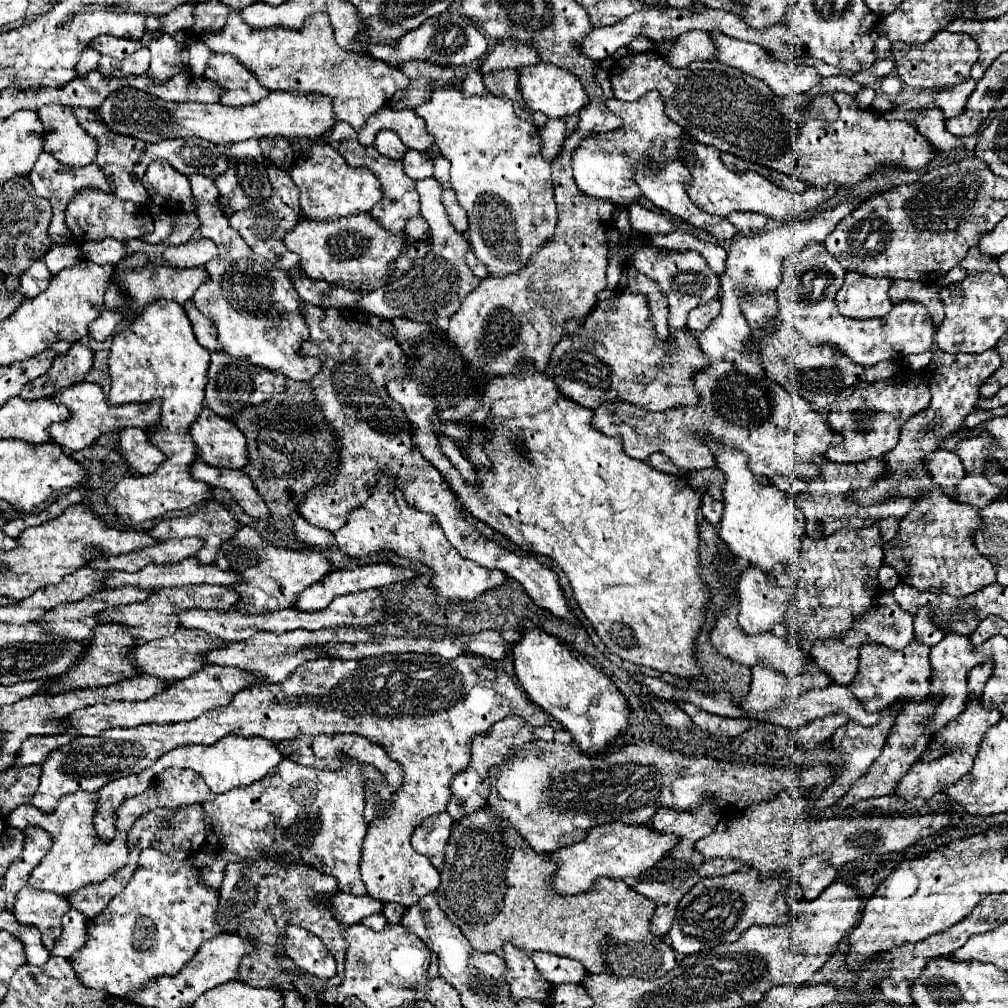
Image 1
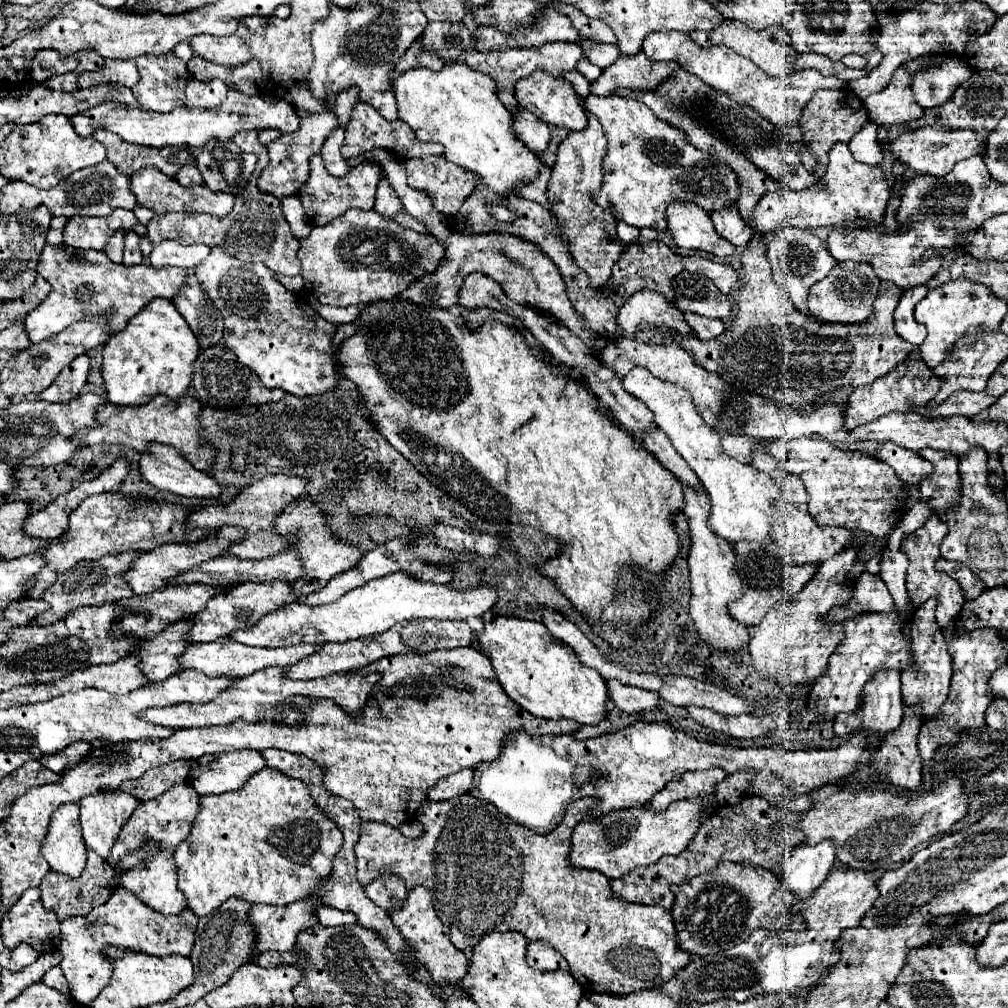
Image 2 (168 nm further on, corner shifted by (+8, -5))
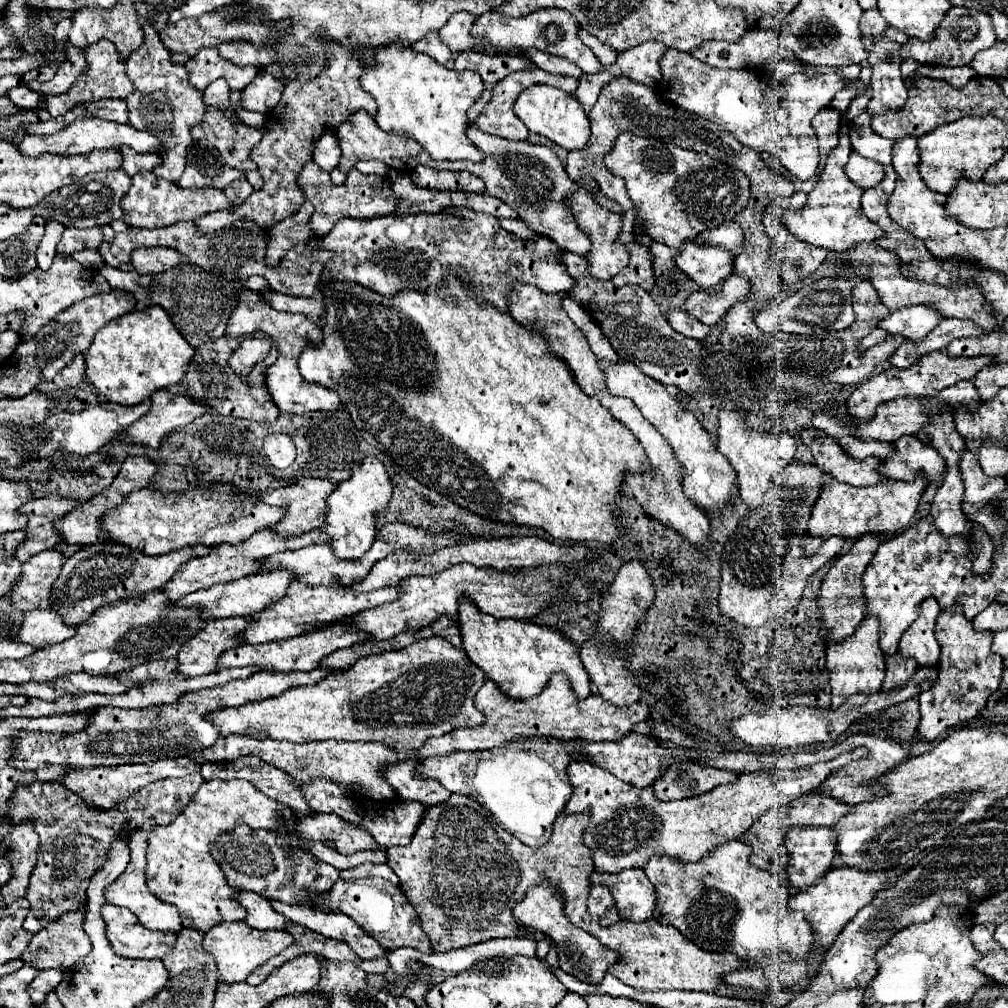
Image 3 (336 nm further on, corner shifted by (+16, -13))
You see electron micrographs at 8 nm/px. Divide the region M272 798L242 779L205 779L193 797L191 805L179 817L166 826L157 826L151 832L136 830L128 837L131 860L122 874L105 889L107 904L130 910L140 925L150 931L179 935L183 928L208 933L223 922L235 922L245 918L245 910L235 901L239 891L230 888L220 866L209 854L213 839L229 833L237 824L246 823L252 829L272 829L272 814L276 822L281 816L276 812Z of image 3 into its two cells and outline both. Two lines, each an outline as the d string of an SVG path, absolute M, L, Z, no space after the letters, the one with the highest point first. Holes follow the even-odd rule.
M205 779L193 797L191 805L188 805L179 817L175 818L172 823L157 826L147 833L147 886L156 899L175 906L183 928L208 933L208 930L220 923L235 922L245 918L245 910L241 909L241 905L235 901L239 891L228 886L220 866L217 866L212 855L209 854L210 846L213 839L229 833L237 824L246 823L252 829L272 829L272 814L276 822L282 820L272 800L257 790L253 784L242 779Z
M140 830L133 832L132 835L128 837L128 847L131 850L131 860L124 871L122 871L122 874L116 878L115 882L112 882L112 884L105 889L107 904L130 910L130 912L136 916L136 919L139 920L140 925L150 931L169 932L179 935L183 926L178 910L175 906L168 905L168 903L156 899L156 896L150 892L147 886L147 832Z

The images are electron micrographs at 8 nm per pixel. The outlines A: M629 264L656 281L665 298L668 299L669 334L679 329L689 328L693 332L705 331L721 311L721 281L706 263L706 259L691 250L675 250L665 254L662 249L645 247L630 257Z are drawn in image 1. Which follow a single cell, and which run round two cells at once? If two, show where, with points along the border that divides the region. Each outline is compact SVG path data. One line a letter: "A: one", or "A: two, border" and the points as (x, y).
A: two, border (718, 300), (712, 299), (698, 305), (687, 316), (687, 327)

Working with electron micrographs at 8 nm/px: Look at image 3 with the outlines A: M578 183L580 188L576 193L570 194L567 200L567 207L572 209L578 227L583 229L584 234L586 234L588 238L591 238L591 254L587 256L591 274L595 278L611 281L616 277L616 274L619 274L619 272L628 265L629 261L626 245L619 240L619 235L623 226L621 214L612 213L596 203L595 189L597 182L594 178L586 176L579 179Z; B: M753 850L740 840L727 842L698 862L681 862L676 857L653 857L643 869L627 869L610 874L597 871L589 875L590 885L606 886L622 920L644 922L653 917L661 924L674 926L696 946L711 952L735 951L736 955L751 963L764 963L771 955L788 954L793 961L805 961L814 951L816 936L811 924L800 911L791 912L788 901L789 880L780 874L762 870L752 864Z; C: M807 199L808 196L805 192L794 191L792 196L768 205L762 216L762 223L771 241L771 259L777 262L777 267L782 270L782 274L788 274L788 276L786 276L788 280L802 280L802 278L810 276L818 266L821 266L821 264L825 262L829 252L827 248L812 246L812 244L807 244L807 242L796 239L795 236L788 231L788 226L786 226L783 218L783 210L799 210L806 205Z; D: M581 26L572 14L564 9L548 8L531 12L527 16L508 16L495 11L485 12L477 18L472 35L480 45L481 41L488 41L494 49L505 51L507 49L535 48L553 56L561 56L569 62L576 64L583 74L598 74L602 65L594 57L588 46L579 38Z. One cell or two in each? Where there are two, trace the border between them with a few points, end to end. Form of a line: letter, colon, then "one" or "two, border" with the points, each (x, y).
A: one
B: two, border (643, 869), (656, 893), (656, 905), (653, 916)
C: one
D: one

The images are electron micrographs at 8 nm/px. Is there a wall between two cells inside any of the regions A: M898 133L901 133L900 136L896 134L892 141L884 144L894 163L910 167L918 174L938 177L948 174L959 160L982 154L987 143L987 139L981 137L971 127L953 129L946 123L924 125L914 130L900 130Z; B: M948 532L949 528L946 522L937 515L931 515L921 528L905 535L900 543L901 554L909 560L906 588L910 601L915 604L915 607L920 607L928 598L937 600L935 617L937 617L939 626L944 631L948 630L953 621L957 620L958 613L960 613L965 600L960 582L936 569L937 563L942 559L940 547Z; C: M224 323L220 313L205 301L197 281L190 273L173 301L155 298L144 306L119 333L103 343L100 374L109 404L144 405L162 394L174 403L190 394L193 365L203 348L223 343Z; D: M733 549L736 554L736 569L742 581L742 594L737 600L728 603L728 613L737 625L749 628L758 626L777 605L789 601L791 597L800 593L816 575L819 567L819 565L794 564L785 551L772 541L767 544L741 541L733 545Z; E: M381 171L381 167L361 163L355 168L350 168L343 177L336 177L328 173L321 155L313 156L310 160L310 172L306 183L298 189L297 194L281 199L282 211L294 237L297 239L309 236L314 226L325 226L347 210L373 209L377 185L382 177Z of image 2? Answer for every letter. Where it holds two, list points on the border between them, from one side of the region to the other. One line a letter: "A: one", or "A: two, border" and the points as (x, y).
A: one
B: one
C: two, border (173, 301), (172, 304), (186, 322), (201, 348)
D: one
E: two, border (295, 194), (304, 216), (313, 226)

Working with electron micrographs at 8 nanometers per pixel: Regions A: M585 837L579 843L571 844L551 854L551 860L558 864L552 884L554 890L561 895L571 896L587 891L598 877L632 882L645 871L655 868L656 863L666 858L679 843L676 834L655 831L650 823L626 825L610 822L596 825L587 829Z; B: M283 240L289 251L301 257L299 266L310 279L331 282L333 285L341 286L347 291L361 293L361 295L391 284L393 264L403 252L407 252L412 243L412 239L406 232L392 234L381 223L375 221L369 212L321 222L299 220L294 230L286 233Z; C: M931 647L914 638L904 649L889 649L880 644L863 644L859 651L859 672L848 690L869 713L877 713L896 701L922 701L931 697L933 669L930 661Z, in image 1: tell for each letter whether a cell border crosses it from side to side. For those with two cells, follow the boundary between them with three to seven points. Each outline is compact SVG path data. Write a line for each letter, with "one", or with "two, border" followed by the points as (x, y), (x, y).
A: one
B: one
C: one

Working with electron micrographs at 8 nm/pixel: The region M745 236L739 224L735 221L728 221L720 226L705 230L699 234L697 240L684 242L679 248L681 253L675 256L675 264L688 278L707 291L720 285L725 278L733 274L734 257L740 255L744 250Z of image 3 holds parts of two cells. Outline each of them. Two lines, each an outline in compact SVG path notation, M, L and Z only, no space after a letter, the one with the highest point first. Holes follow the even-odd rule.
M728 221L720 226L705 230L699 234L697 244L699 246L713 246L728 250L733 256L740 255L744 250L745 236L739 224L735 221Z
M697 240L684 242L675 264L688 278L707 291L733 274L733 254L713 246L699 246Z

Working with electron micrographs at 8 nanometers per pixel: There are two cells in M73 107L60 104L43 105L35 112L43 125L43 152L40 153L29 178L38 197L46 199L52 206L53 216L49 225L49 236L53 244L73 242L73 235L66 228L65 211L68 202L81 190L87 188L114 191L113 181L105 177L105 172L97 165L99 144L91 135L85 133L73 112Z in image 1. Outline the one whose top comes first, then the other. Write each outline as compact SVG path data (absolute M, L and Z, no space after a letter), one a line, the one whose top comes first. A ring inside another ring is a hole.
M60 104L43 105L35 112L43 125L43 152L49 153L56 161L66 167L85 167L89 163L97 162L99 144L91 135L85 133L73 112L73 107Z
M45 152L40 153L29 178L36 195L49 201L52 206L53 216L49 225L49 236L53 244L66 244L74 241L71 231L66 228L65 211L68 202L71 202L78 192L87 188L96 188L99 190L108 189L108 194L110 194L115 188L113 181L105 177L105 172L101 170L97 162L89 163L85 167L66 167Z

